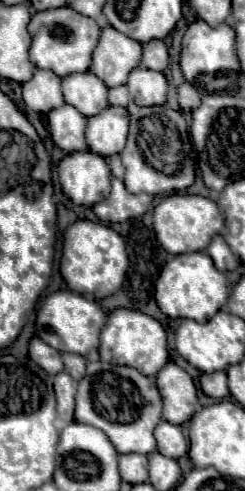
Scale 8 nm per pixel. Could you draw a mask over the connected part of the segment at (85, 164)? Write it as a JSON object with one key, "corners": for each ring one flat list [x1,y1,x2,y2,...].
{"corners":[[79,151,67,155,59,167,59,183,63,193,83,207,93,207,97,201,109,197,111,171,105,159,91,151]]}

